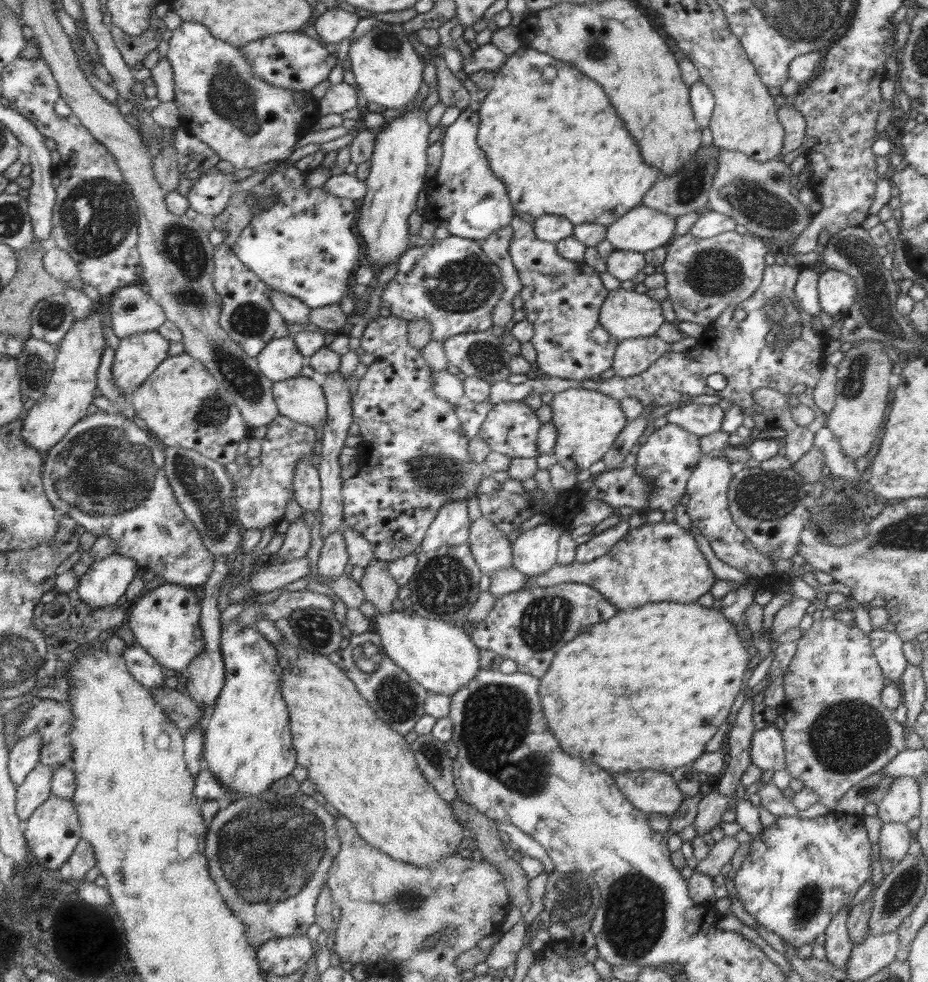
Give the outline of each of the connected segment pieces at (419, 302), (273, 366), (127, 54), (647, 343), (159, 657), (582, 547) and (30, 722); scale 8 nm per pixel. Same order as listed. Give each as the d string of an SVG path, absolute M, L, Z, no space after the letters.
M452 235L444 239L432 237L424 246L406 249L397 267L398 273L387 283L381 297L381 306L388 308L392 315L405 321L428 321L432 326L432 340L442 343L456 334L492 330L492 312L504 295L505 287L500 267L486 256L481 242Z
M292 336L270 340L256 359L260 372L274 382L300 376L300 370L307 365L307 358L298 351Z
M152 5L150 9L150 17L148 17L148 29L138 36L128 35L126 31L112 23L111 35L115 42L116 48L121 52L124 62L132 67L137 62L142 62L149 52L157 48L158 44L164 36L164 32L168 30L164 19L156 15L156 5Z
M656 335L620 340L615 350L612 369L618 376L636 376L664 353L686 352L694 348L697 340L695 337L685 336L680 342L668 344Z
M164 583L145 590L128 605L126 622L135 637L135 643L144 648L162 667L184 673L192 660L205 652L203 631L200 627L201 594L184 585Z
M621 518L614 526L594 535L587 542L578 545L575 560L583 563L592 562L596 558L600 558L600 556L606 554L630 529L628 518Z
M38 699L34 708L25 713L15 729L18 739L30 734L40 733L42 746L40 746L41 764L51 768L69 765L73 752L70 744L70 723L72 723L72 710L68 701Z

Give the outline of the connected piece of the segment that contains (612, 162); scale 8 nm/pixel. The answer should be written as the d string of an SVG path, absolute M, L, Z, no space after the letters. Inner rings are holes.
M524 45L506 59L500 70L496 72L493 86L484 101L480 104L478 113L480 113L480 124L477 143L480 149L486 154L488 161L490 161L490 169L493 171L493 174L497 178L500 178L506 186L513 210L518 214L526 213L536 218L546 214L558 214L568 218L573 226L590 222L608 227L616 222L616 220L624 217L624 214L627 214L632 208L641 205L648 190L661 177L661 170L650 166L650 164L646 164L642 160L640 148L638 148L636 140L630 136L630 132L626 130L624 122L618 118L618 114L616 114L614 106L610 104L610 98L606 96L606 92L602 90L602 86L598 82L590 80L588 76L584 76L574 66L566 64L566 62L560 61L560 59L556 59L552 55L540 52L532 47Z

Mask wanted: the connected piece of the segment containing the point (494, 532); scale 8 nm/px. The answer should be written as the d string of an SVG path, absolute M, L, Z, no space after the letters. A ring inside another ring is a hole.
M484 517L471 522L469 542L470 552L481 574L490 577L500 568L513 568L512 543L494 522Z

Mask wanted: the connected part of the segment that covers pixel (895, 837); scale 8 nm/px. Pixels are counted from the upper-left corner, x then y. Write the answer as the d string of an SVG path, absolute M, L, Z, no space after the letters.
M884 823L879 836L880 854L893 864L898 864L908 852L910 836L912 833L906 823Z

